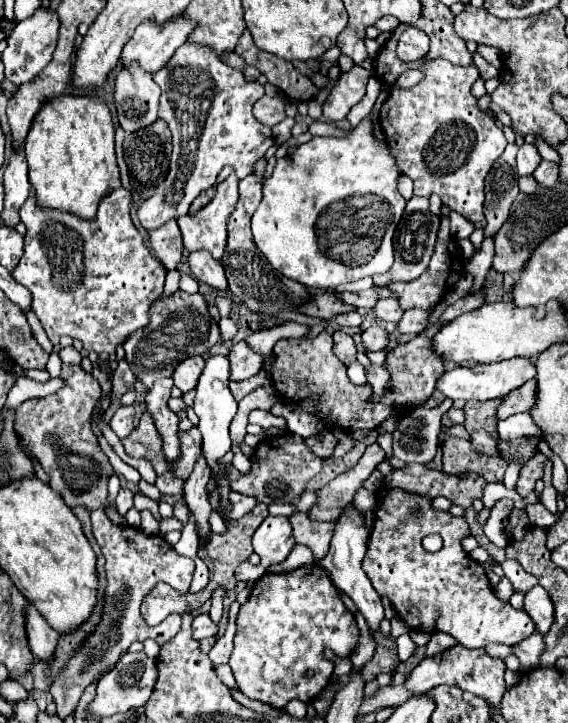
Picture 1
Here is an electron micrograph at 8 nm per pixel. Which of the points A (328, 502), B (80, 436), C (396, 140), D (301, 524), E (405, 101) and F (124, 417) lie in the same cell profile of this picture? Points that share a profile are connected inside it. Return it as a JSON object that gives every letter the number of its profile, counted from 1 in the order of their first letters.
{"A":1,"B":2,"C":3,"D":4,"E":3,"F":5}

